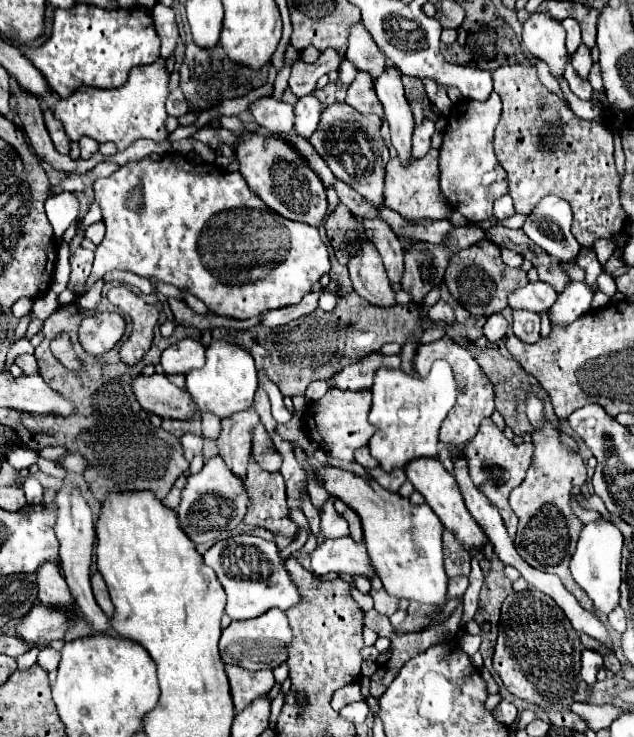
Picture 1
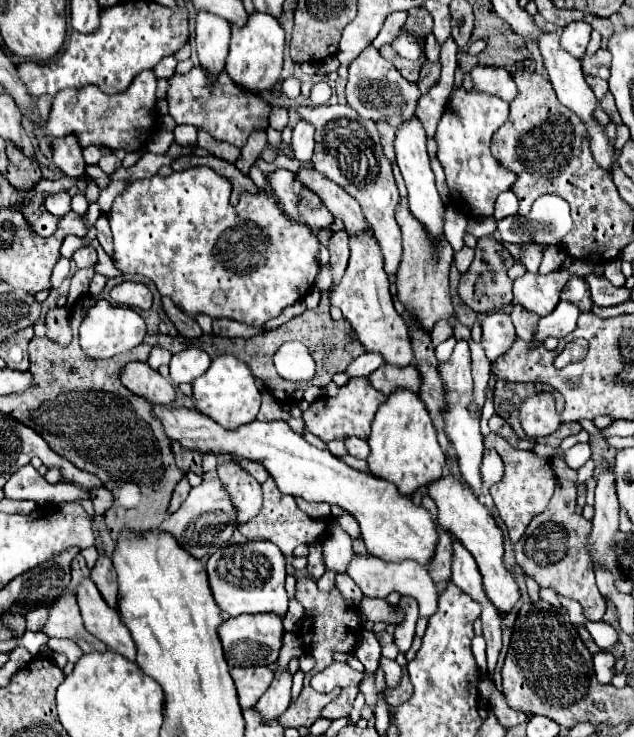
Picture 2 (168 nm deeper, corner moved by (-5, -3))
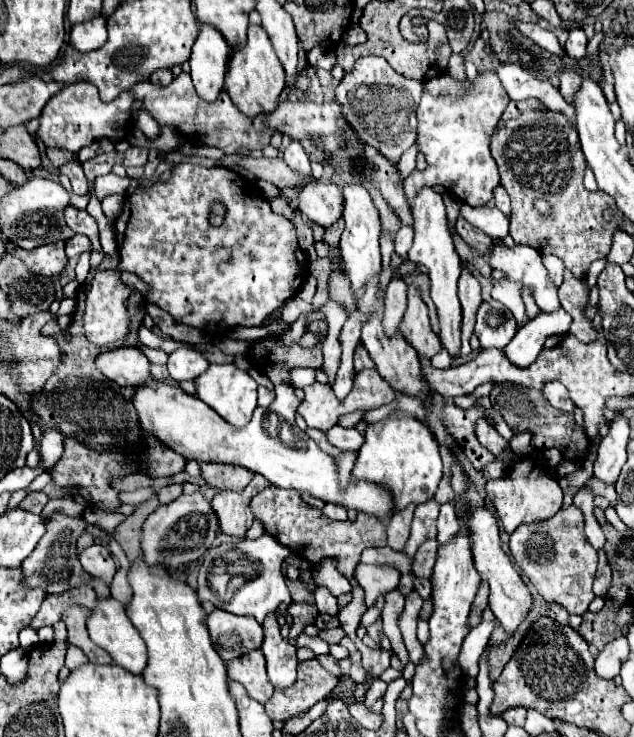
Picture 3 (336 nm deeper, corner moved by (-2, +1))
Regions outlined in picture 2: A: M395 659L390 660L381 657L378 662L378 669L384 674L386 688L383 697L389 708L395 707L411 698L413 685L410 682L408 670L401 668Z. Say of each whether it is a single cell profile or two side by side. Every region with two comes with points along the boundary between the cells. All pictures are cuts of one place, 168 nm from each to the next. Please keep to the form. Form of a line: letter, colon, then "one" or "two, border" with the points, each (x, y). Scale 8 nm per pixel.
A: two, border (402, 668), (398, 683), (393, 687), (386, 687)

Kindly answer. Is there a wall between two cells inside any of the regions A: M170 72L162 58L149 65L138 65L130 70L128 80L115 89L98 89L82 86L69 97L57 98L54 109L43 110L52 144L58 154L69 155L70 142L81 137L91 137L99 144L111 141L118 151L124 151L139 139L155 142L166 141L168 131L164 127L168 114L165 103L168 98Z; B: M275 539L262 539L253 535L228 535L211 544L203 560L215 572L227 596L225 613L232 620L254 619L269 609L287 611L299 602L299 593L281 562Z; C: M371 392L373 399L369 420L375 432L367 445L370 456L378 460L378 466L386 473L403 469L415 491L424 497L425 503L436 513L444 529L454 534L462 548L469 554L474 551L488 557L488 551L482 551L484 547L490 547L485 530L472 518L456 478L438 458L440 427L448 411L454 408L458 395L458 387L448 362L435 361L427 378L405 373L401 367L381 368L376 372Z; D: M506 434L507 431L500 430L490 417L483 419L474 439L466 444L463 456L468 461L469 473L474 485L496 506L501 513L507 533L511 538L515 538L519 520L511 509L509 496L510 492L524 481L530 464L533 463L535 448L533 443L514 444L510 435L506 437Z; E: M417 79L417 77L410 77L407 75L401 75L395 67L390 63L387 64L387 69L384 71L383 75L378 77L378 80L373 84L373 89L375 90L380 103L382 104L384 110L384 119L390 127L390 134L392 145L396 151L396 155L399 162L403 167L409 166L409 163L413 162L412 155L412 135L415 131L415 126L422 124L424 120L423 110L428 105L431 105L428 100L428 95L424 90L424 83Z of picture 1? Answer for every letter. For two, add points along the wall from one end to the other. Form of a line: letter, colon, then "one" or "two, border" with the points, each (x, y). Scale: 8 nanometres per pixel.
A: two, border (51, 110), (53, 115), (60, 121), (63, 131), (71, 140)
B: one
C: two, border (437, 458), (426, 456), (414, 458), (403, 469)
D: one
E: two, border (401, 75), (400, 80), (404, 95), (416, 125)

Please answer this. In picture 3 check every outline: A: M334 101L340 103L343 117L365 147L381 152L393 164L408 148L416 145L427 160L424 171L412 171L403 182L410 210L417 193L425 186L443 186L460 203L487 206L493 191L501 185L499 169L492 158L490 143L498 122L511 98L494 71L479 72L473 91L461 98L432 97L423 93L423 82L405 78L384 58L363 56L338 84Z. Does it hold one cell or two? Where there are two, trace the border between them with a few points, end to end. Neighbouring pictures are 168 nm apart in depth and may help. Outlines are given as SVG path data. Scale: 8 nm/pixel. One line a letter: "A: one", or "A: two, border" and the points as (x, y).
A: two, border (423, 93), (415, 110), (415, 144)

